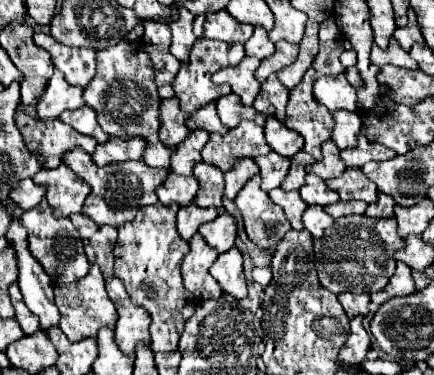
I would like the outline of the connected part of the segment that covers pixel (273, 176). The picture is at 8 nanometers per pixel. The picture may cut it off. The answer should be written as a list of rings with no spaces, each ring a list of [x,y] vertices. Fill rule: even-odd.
[[[269,152],[265,156],[257,156],[253,158],[255,164],[259,166],[259,174],[263,178],[263,184],[261,188],[265,192],[273,190],[273,188],[279,188],[281,182],[285,180],[287,172],[289,172],[289,166],[291,166],[291,160],[289,158],[283,158],[283,156],[277,156],[277,152]]]

